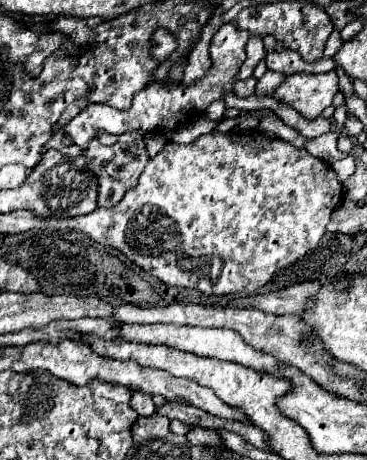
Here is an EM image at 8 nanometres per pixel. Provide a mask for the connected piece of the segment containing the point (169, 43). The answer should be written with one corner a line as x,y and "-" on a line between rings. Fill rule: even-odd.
156,30
154,36
152,36
152,54
154,58
158,60
166,60
170,52
174,52
176,48
176,42
174,42
174,36
168,32
168,30

